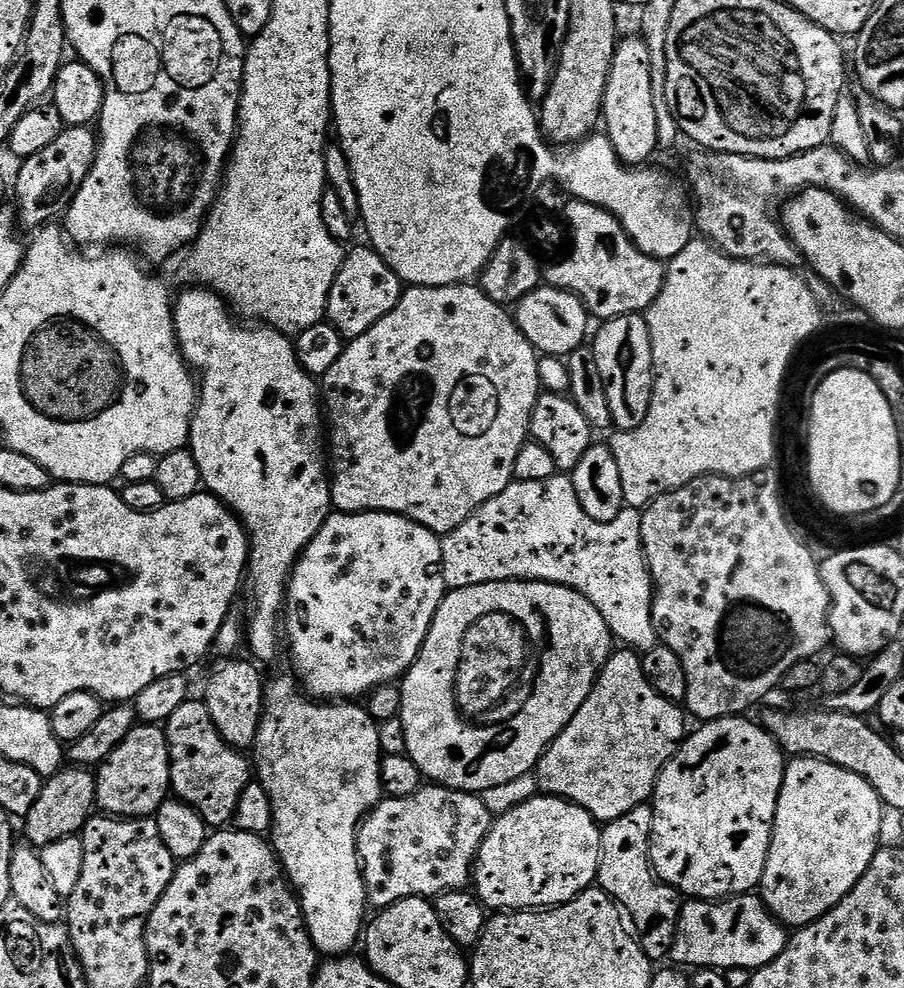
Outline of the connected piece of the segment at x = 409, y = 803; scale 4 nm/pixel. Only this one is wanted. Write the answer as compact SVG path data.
M422 786L412 796L394 798L393 796L381 799L380 803L360 821L360 833L356 836L356 852L360 855L360 867L364 869L364 885L368 887L368 902L373 909L383 910L389 908L394 902L405 900L411 896L435 898L443 892L455 892L469 887L474 876L476 855L480 852L486 834L492 828L494 815L483 804L481 797L474 792L460 792L457 788L443 786Z

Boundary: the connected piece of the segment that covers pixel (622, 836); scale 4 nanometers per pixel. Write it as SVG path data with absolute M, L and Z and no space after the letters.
M651 803L639 804L630 814L622 814L622 818L609 820L603 825L600 837L600 874L598 887L611 900L615 900L622 909L623 915L630 921L631 931L634 933L640 948L654 962L667 957L674 946L676 937L676 923L680 917L682 907L681 893L677 892L663 880L659 879L653 869L652 860L648 856L648 848L652 845L652 806Z

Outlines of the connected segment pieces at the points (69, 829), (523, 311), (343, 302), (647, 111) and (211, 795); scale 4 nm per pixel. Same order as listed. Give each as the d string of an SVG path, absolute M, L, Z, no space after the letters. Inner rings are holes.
M84 766L61 768L44 780L44 789L42 794L38 794L38 802L34 802L34 806L30 806L30 814L23 817L27 843L39 850L50 842L58 842L58 838L63 836L77 835L87 820L92 819L96 807L95 775Z
M541 286L526 294L526 298L522 298L514 305L514 319L524 337L530 342L530 346L535 348L541 357L566 358L574 350L585 347L590 336L588 307L576 293L561 288Z
M365 246L349 251L338 270L338 278L334 278L334 286L330 286L327 323L333 324L345 341L357 340L359 336L366 334L366 330L382 322L382 318L386 318L386 314L390 314L394 306L398 306L401 291L402 282L398 274L390 270L390 266L375 248Z
M639 35L621 39L616 45L614 62L604 91L603 123L608 123L606 135L618 158L629 166L644 166L660 144L658 114L654 114L654 86L651 78L650 50Z
M189 698L170 714L166 722L170 750L170 788L175 799L184 800L208 823L209 829L220 830L233 823L236 807L253 779L254 772L243 751L231 748L218 734L203 699Z

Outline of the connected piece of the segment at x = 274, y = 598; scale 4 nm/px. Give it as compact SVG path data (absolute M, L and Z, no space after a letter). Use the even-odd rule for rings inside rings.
M192 286L192 289L190 289L189 292L184 292L181 294L181 296L177 295L175 297L172 320L174 321L174 323L176 323L176 341L180 344L180 353L182 353L185 360L188 361L189 369L195 370L197 373L199 373L198 371L204 372L204 377L199 377L198 380L198 399L196 401L196 413L192 415L192 431L190 433L190 450L194 454L194 462L198 462L198 470L200 471L201 485L203 485L203 487L207 489L207 491L211 492L213 496L218 497L219 500L221 500L222 503L224 503L224 505L228 507L228 509L231 512L234 513L236 519L239 520L241 524L243 524L245 530L247 530L248 532L248 538L250 541L250 551L248 553L248 567L246 569L246 580L247 583L252 583L252 600L254 603L256 603L256 605L254 605L252 608L252 616L250 612L250 615L247 617L246 620L246 644L249 649L252 647L253 654L251 653L251 655L255 657L257 661L272 660L276 656L276 651L278 651L279 648L282 648L281 633L279 636L279 634L276 633L276 631L278 631L279 628L281 631L282 628L282 613L285 611L286 608L288 577L292 575L292 569L295 568L296 564L300 560L300 555L308 549L308 547L310 546L310 542L318 534L318 530L322 530L322 526L326 522L326 518L333 511L330 472L329 469L326 467L326 440L325 437L324 440L322 437L320 437L320 424L322 428L322 392L321 389L318 387L317 381L313 379L313 377L309 376L308 373L304 371L302 365L298 362L298 358L296 357L296 345L291 339L289 339L289 337L285 336L283 332L279 332L279 330L276 328L269 328L267 326L252 326L252 329L248 329L243 328L243 326L240 324L235 324L235 322L240 322L237 322L234 319L233 313L230 311L226 301L224 301L224 299L222 299L221 296L217 296L215 292L203 286Z

